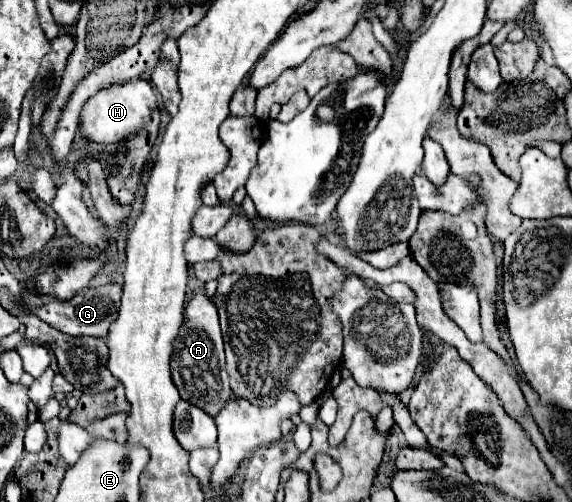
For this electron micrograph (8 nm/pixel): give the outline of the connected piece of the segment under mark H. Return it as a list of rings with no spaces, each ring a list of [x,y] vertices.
[[[133,79],[123,85],[111,85],[85,101],[79,115],[79,133],[87,143],[113,145],[127,139],[131,133],[139,133],[155,109],[157,97],[153,93],[153,87],[145,79]]]

